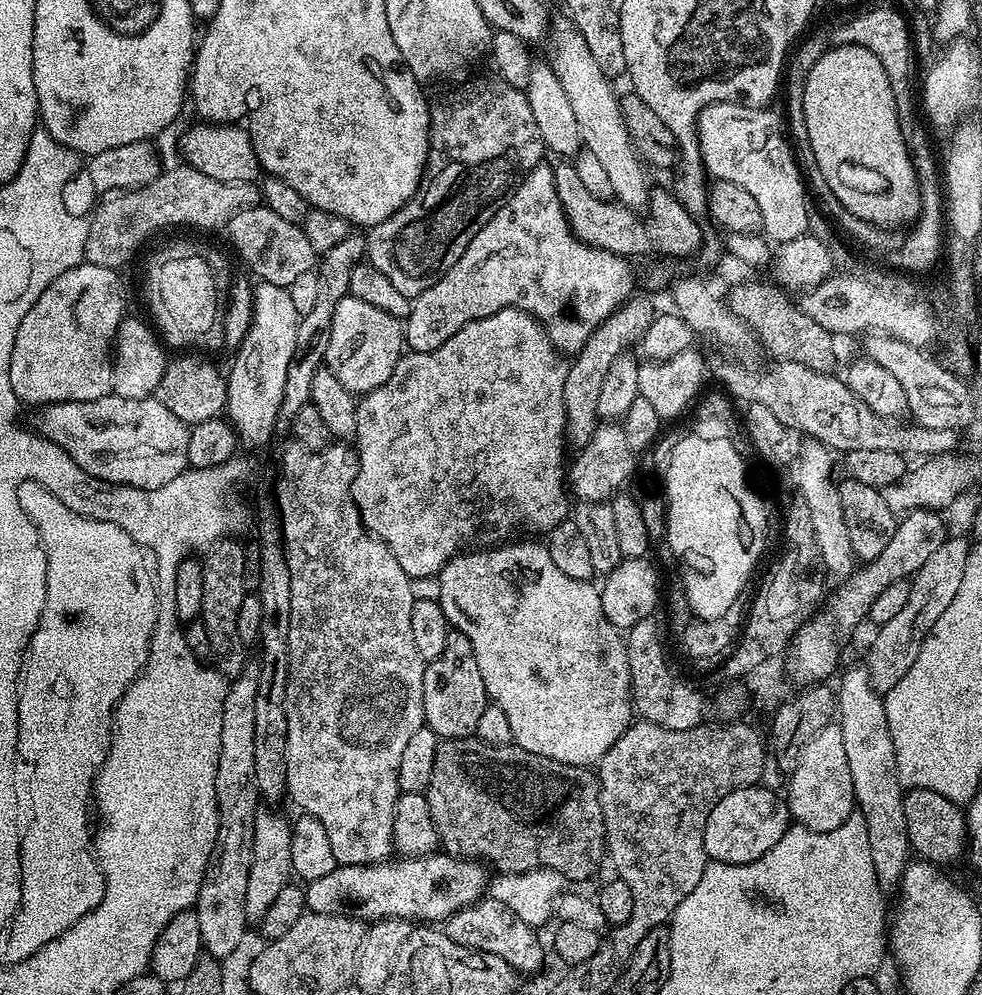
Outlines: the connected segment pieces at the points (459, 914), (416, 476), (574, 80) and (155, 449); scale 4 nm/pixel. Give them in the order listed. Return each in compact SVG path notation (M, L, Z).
M481 898L475 904L452 913L442 931L458 946L502 958L517 974L536 972L544 964L544 948L536 937L537 929L516 919L509 906L491 898Z
M507 308L498 310L498 314L490 314L462 326L462 330L446 338L446 342L442 342L438 350L409 351L401 356L398 366L394 366L394 374L390 374L390 378L386 378L382 386L359 397L356 406L358 426L354 437L358 463L352 483L352 497L368 531L388 547L390 554L398 558L398 566L402 566L402 570L406 570L406 574L413 580L421 580L427 576L439 577L441 570L465 550L483 550L517 538L532 538L535 537L532 536L535 532L547 534L554 526L569 519L570 492L566 487L566 460L564 464L566 402L562 402L562 386L566 386L568 366L569 361L554 346L544 327L533 316L517 308Z
M560 14L560 17L553 19L551 21L550 27L546 33L546 45L548 44L548 56L546 56L546 63L554 70L554 74L558 74L558 82L562 82L562 90L566 90L566 98L570 98L570 106L574 110L574 119L578 121L578 130L580 131L580 139L582 141L583 147L590 154L594 154L594 158L598 158L598 163L601 164L602 170L606 170L606 174L610 177L610 186L612 187L613 197L619 203L623 204L626 208L631 208L633 210L644 210L648 206L648 197L650 195L650 183L648 184L648 176L644 171L646 171L646 165L643 160L640 159L636 154L636 147L630 142L628 137L628 131L624 125L624 119L620 113L620 102L617 93L612 93L613 81L606 74L602 74L602 70L598 70L598 62L594 62L594 58L590 54L590 46L586 46L586 38L582 38L580 31L576 29L576 25L568 19L567 15Z
M106 395L90 402L46 404L39 409L40 435L54 442L93 480L158 490L189 467L186 446L189 425L182 423L155 398L139 400Z

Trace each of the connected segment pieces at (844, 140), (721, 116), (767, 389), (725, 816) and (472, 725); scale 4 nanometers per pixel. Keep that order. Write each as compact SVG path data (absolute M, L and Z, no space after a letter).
M837 45L824 51L806 78L802 110L808 147L814 150L814 161L834 198L855 219L864 219L880 228L896 230L899 224L911 225L920 214L920 187L916 185L916 171L899 126L895 92L878 58L862 45Z
M723 100L721 104L711 104L701 110L696 118L696 133L700 143L700 157L704 159L704 171L709 177L726 182L735 182L742 186L762 209L763 235L777 245L790 242L794 238L805 235L808 229L808 213L810 211L810 196L806 191L805 177L802 175L801 165L789 137L786 135L785 125L768 112L767 107L751 104L738 104L730 100Z
M716 356L710 360L710 372L720 379L719 387L729 397L744 400L745 405L770 406L778 418L793 429L805 432L805 437L825 444L833 453L847 454L854 450L890 450L903 456L915 452L927 457L955 453L961 433L957 430L930 430L915 422L900 424L899 419L876 414L832 372L815 372L802 362L776 360L769 368L756 368L751 372L732 360Z
M763 786L739 788L710 810L710 818L706 818L706 834L704 845L709 861L717 860L727 864L745 864L754 862L766 854L786 834L790 826L788 805L783 795L777 794Z
M455 630L449 631L446 650L442 650L438 658L427 661L424 670L425 725L441 740L463 740L475 733L478 717L488 703L488 691L482 682L482 670L478 670L478 658L474 658L470 638Z

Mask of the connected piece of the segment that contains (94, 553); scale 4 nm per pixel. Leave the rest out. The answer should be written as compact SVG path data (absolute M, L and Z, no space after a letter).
M27 480L22 482L18 486L18 506L22 506L22 510L27 514L34 522L34 526L38 530L40 535L40 541L44 547L44 553L46 554L46 602L42 606L42 614L38 618L38 626L34 630L32 640L28 644L28 650L26 653L26 659L22 665L22 679L18 684L18 695L16 698L16 705L18 706L18 742L16 747L18 749L18 756L21 761L24 760L28 764L32 764L32 777L28 780L28 800L32 803L32 825L27 825L26 831L23 833L20 841L20 874L21 874L21 900L20 907L13 914L11 923L8 925L6 931L3 933L4 937L4 964L11 966L22 962L26 958L30 958L34 954L38 954L38 950L42 950L42 946L46 946L46 942L54 942L54 938L58 938L66 930L70 930L70 926L74 926L80 921L83 916L90 914L90 910L94 910L102 902L104 897L104 875L100 873L100 866L96 863L96 857L94 855L94 828L93 825L88 825L88 808L93 807L94 804L94 785L96 782L96 775L100 773L100 768L106 762L108 757L108 751L112 745L112 733L114 731L114 713L116 710L116 703L122 698L122 694L126 694L126 690L136 680L137 676L144 671L146 665L148 665L148 651L150 650L150 642L152 641L152 631L156 625L156 581L154 579L153 569L150 567L149 557L146 555L145 549L134 542L134 538L130 538L130 534L126 534L126 530L122 530L117 524L111 524L110 522L102 522L101 520L93 520L91 516L83 516L78 514L74 510L70 510L70 506L66 506L66 502L62 502L55 496L50 490L46 490L46 486L42 486L36 480Z

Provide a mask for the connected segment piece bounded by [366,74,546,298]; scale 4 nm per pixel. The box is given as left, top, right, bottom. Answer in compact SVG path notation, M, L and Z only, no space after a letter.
M496 74L467 80L456 86L461 88L446 93L437 104L431 105L428 113L428 162L419 188L397 212L390 214L390 218L378 222L366 232L367 263L382 270L382 274L390 278L390 283L409 298L422 294L422 290L430 290L434 282L444 277L446 270L466 254L466 246L470 246L474 234L478 234L478 230L498 214L523 176L541 164L546 156L542 134L538 134L538 125L534 122L528 94L523 87L501 80Z

